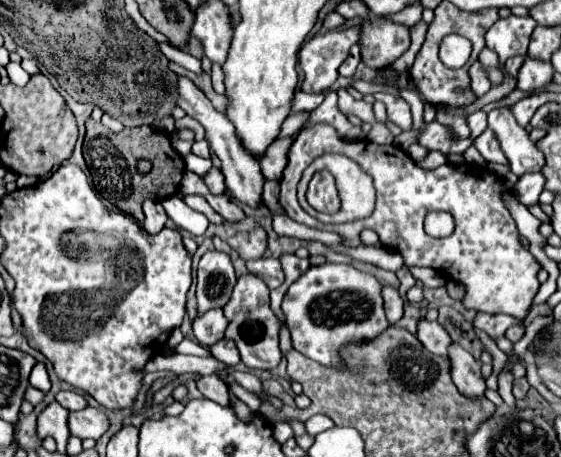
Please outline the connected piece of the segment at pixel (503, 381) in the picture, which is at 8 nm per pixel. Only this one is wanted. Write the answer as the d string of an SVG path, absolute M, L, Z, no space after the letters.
M502 371L502 375L498 375L498 393L510 409L516 407L516 397L512 395L512 375L508 371Z

